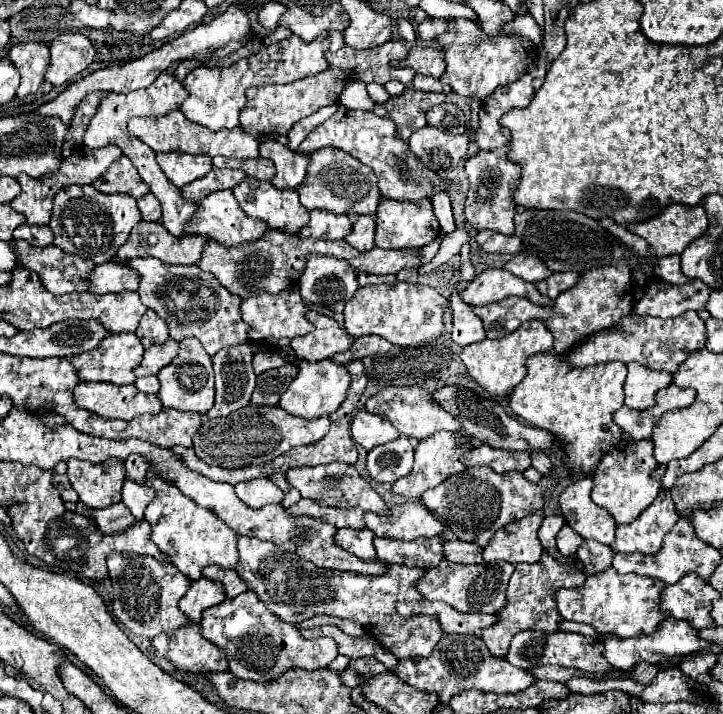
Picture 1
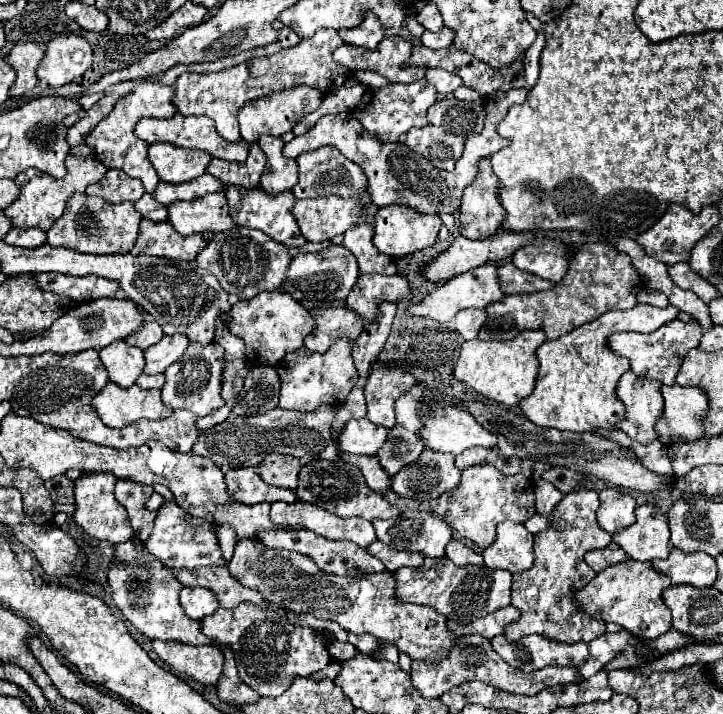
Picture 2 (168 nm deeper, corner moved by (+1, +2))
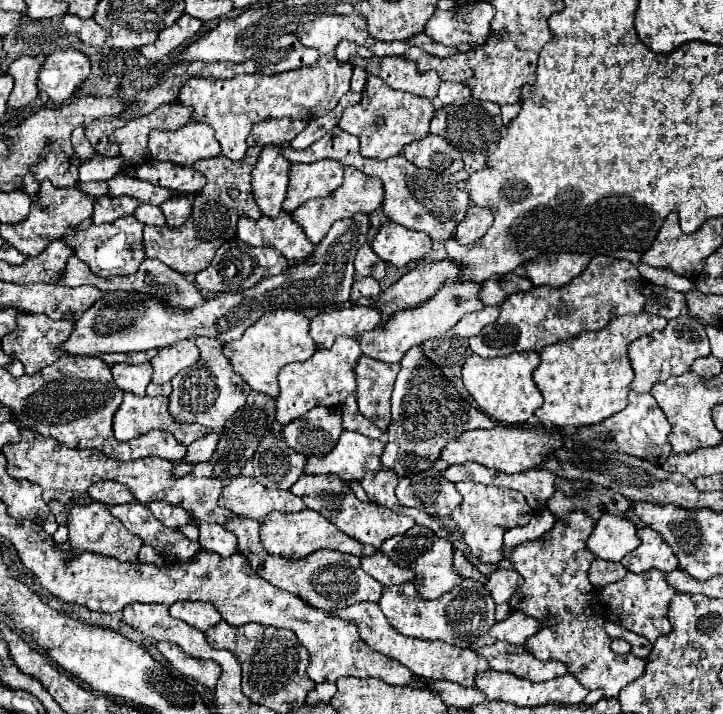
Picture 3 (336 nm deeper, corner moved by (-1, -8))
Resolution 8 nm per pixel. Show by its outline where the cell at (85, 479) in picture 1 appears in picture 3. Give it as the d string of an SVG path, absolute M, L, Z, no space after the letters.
M91 501L87 505L73 507L69 513L67 527L69 527L69 543L73 549L79 549L77 553L93 551L93 553L103 553L103 555L115 557L119 561L135 561L137 551L143 545L143 541L137 535L129 533L123 527L123 523L119 523L119 519L115 519L109 513L109 507L105 503L99 503L99 501Z

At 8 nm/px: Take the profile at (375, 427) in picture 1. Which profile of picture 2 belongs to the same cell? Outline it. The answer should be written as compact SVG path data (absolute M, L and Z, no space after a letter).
M367 417L363 419L351 419L343 425L337 445L343 453L355 453L355 455L375 455L377 449L387 439L387 429L371 423Z

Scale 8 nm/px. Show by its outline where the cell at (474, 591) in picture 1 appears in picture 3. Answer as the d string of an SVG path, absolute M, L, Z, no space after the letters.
M463 579L461 585L443 593L439 599L423 599L415 581L391 585L383 589L379 607L389 623L403 635L419 639L441 639L449 645L469 647L477 637L485 635L495 623L495 601L485 585L475 579Z

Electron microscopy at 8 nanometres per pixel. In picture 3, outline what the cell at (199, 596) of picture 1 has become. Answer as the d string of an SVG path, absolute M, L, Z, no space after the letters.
M177 601L169 607L169 611L175 619L185 621L197 627L199 631L207 631L221 621L219 611L211 603L203 603L203 601Z

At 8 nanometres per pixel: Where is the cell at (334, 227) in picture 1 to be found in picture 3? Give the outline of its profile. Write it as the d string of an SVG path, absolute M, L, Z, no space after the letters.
M345 167L345 181L335 193L323 199L307 201L291 215L293 215L293 221L303 229L307 239L311 239L313 245L319 245L335 221L351 219L355 213L371 213L381 207L381 201L383 201L383 189L381 189L379 179L371 179L363 175L361 171L355 171L353 167Z

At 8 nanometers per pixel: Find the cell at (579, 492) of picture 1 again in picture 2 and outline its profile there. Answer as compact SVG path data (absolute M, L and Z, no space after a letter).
M575 489L555 505L549 517L549 529L535 535L533 567L513 575L511 601L521 611L521 619L505 629L507 641L519 641L525 635L537 633L561 643L589 643L605 633L605 621L597 621L585 611L579 611L575 599L575 593L595 577L595 571L583 561L583 555L611 543L611 535L597 525L597 509L599 495L591 489Z

